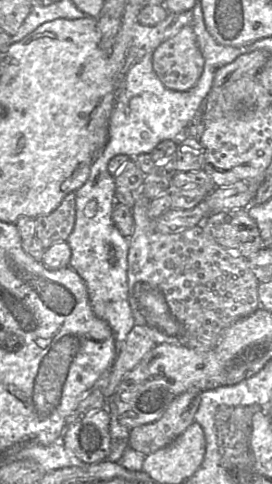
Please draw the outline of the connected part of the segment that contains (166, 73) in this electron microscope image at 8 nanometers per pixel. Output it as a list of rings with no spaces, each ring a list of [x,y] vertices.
[[[192,24],[161,43],[152,57],[153,69],[163,85],[175,91],[195,86],[203,71],[204,58]]]

